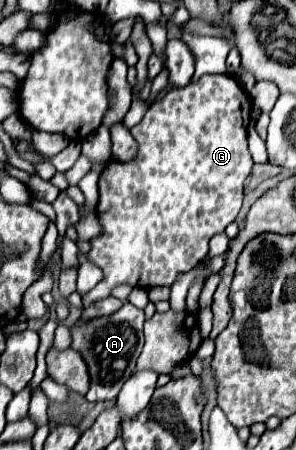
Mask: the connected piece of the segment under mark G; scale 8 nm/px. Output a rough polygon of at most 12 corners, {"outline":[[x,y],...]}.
{"outline":[[231,75],[171,89],[99,175],[87,261],[169,287],[235,221],[253,159]]}

